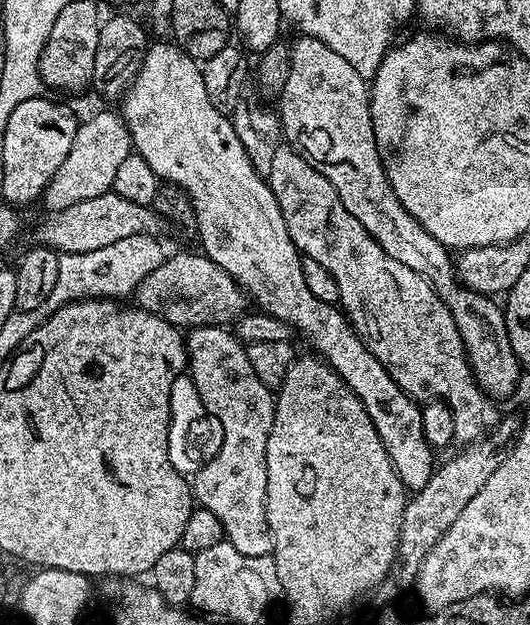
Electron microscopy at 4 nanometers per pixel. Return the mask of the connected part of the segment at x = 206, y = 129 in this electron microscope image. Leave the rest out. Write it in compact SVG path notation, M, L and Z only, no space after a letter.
M154 41L150 45L139 72L119 102L119 113L125 119L135 153L143 156L147 164L151 164L162 183L178 186L187 192L193 201L193 211L197 217L197 238L205 257L219 264L227 276L240 284L260 313L270 314L286 322L318 350L314 351L345 381L347 388L359 396L363 408L367 408L367 416L371 416L371 424L375 424L375 432L379 432L383 448L387 448L387 456L401 477L406 491L423 489L435 469L435 451L423 436L421 406L414 399L408 398L403 388L395 384L395 380L391 380L387 368L383 368L383 364L379 364L379 360L367 349L364 340L353 329L344 313L334 303L319 300L319 296L311 296L311 288L307 288L307 280L303 280L303 255L291 240L287 224L283 224L283 212L279 212L279 200L275 200L275 192L271 192L268 181L255 172L247 152L243 152L243 144L239 144L239 136L235 136L232 121L220 114L215 104L211 104L207 88L203 88L199 62L185 54L176 44L168 44Z

